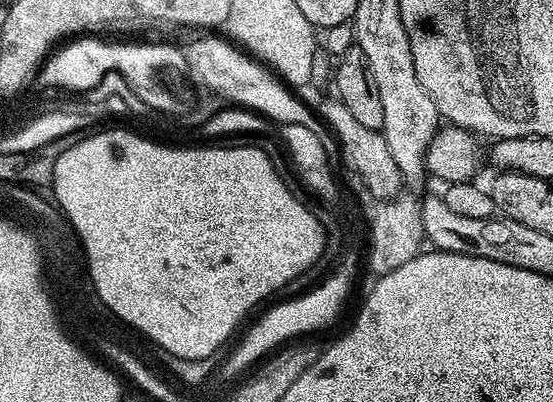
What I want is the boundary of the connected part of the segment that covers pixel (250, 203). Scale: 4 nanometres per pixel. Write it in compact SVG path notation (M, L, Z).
M101 132L80 137L61 156L55 165L53 191L59 203L58 209L71 210L71 218L75 218L75 226L83 230L83 238L87 238L87 250L91 250L91 270L95 270L96 282L99 282L99 294L123 314L123 318L131 318L135 326L143 326L147 334L155 334L163 346L171 346L175 354L207 354L207 350L215 350L219 342L223 342L223 334L235 326L235 318L243 314L246 305L253 297L263 297L267 290L275 290L279 282L287 282L291 274L299 274L311 258L322 259L327 246L324 228L318 222L306 202L300 195L294 194L287 187L287 182L278 165L255 144L248 144L243 150L203 150L198 144L191 150L182 150L179 144L172 144L168 150L159 150L159 146L147 146L147 142L139 142L139 138L131 138L131 134L118 132Z

